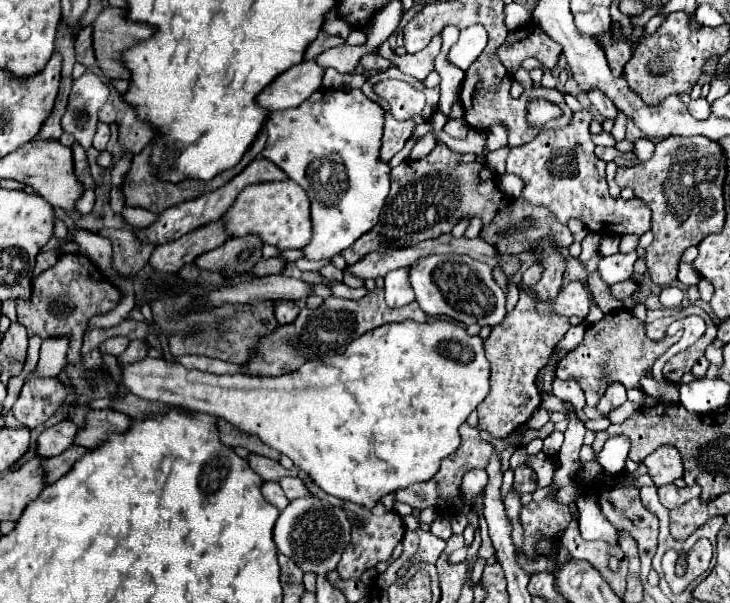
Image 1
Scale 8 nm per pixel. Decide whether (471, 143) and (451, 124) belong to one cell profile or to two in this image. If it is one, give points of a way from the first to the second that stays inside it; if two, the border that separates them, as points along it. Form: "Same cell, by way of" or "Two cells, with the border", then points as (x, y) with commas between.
Two cells, with the border (443, 130), (447, 134), (449, 134), (449, 136), (452, 136), (457, 139), (465, 139), (471, 128)

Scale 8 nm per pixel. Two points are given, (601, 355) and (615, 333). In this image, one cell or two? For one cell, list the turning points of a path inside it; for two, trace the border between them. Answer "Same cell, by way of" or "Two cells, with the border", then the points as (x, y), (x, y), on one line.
Same cell, by way of (607, 344)

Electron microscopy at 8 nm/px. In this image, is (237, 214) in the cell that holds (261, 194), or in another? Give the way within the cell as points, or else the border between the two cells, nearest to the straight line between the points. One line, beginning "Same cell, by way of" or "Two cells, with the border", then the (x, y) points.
Same cell, by way of (252, 207)

